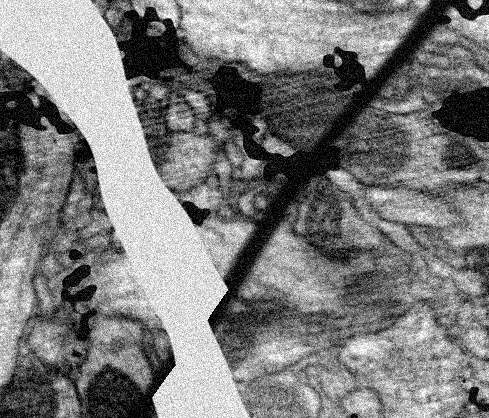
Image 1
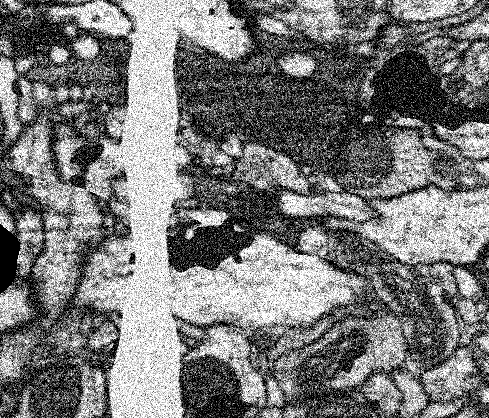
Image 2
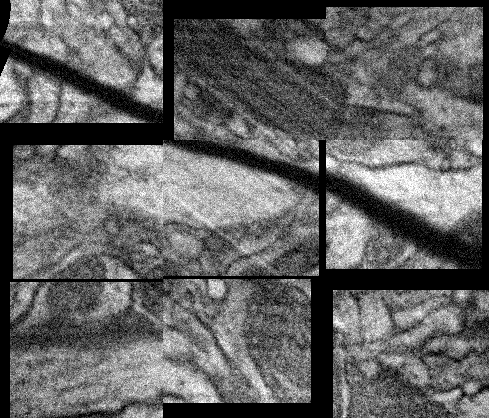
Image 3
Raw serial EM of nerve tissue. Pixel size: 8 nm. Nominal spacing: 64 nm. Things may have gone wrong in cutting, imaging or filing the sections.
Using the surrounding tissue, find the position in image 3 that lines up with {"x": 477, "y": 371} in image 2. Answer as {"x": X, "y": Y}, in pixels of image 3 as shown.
{"x": 449, "y": 295}

